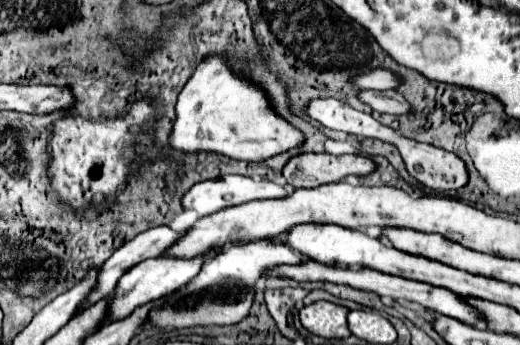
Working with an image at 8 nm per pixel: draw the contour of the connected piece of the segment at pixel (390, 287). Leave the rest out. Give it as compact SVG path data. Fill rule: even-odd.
M304 261L300 265L280 265L274 267L266 273L268 277L288 277L294 281L328 281L328 283L336 283L336 285L350 285L354 289L360 291L370 291L376 293L380 297L392 297L396 301L410 301L410 303L418 303L424 309L454 317L462 323L470 323L474 327L480 327L480 323L476 321L476 313L472 313L472 309L468 309L468 305L464 305L464 301L460 301L460 295L444 289L444 287L434 287L428 283L420 283L420 281L410 281L404 277L396 277L396 275L388 275L388 273L380 273L376 269L364 269L364 267L338 267L338 265L320 265L318 261Z

